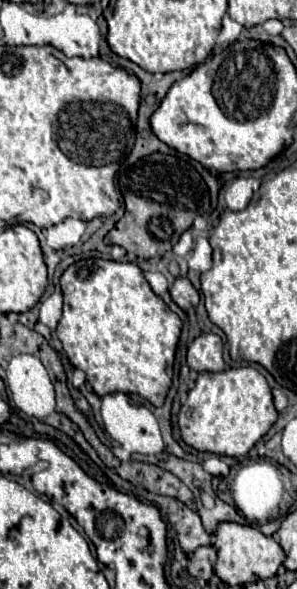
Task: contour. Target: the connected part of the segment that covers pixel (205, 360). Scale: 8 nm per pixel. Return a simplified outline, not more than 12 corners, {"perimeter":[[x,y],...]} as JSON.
{"perimeter":[[202,333],[188,347],[198,373],[224,369],[222,339]]}

